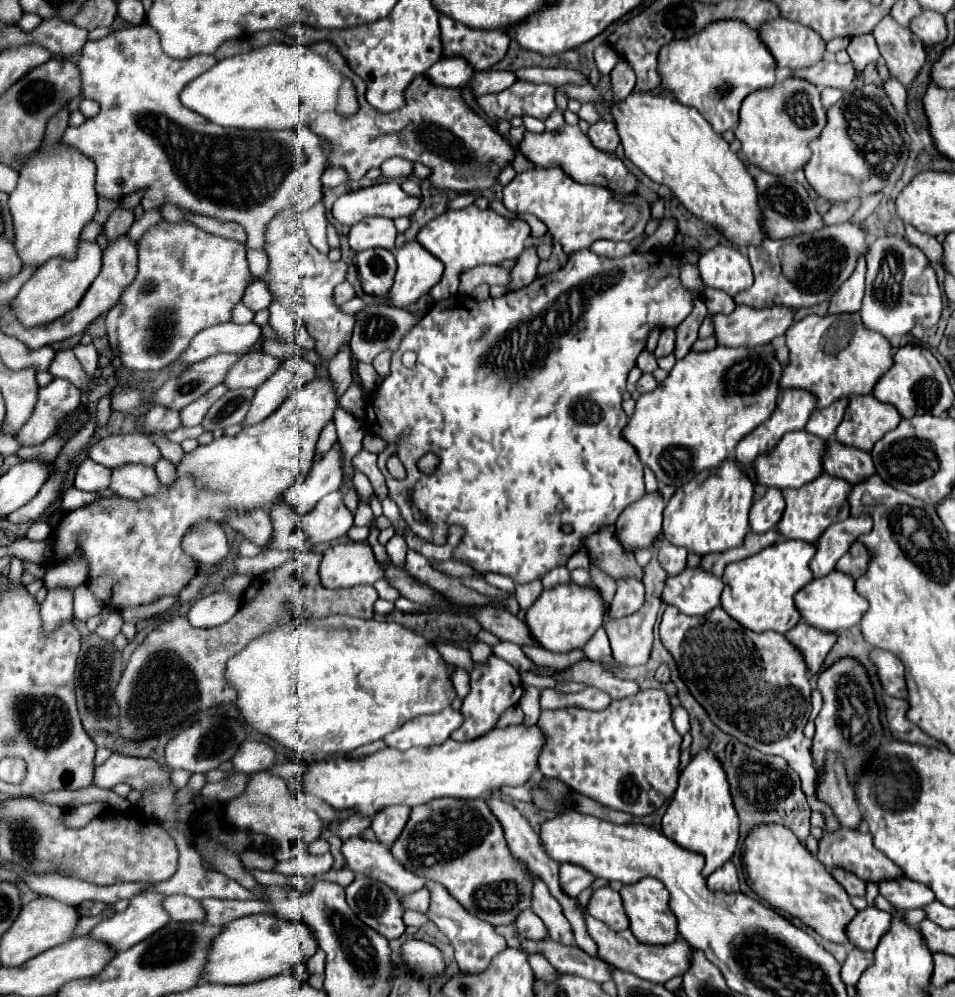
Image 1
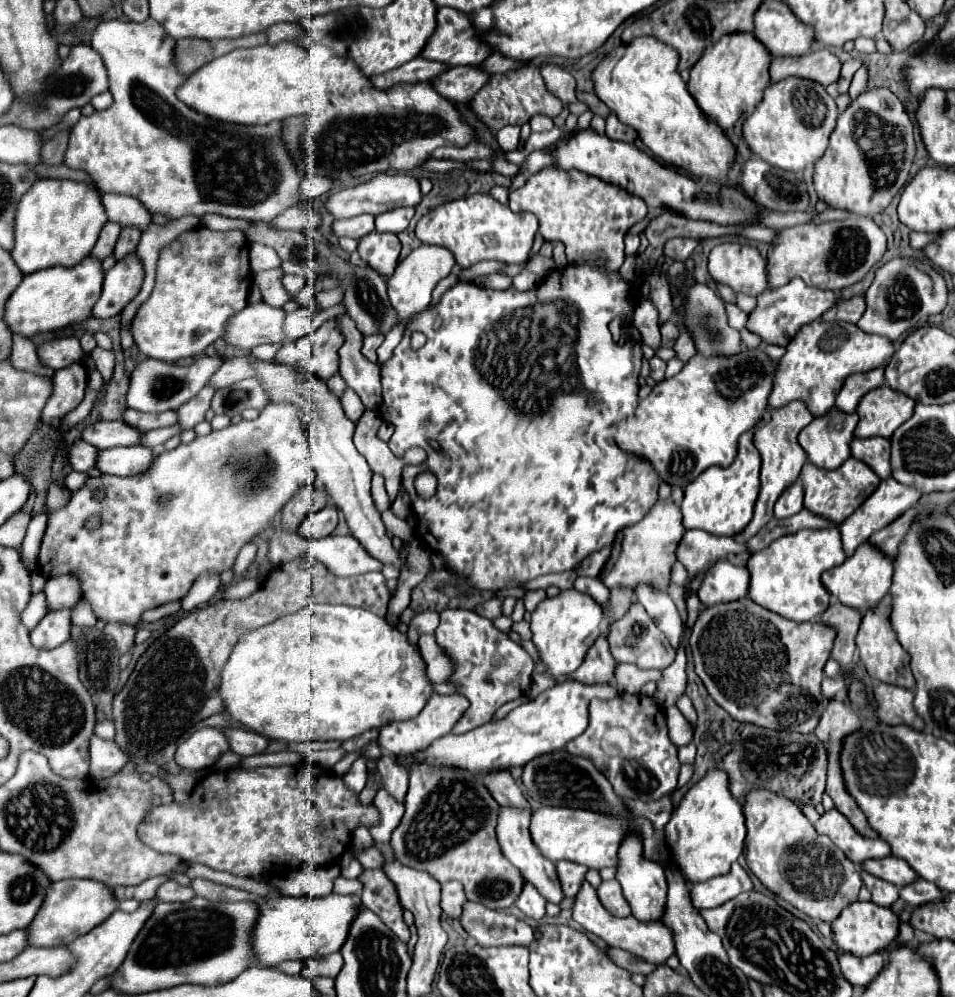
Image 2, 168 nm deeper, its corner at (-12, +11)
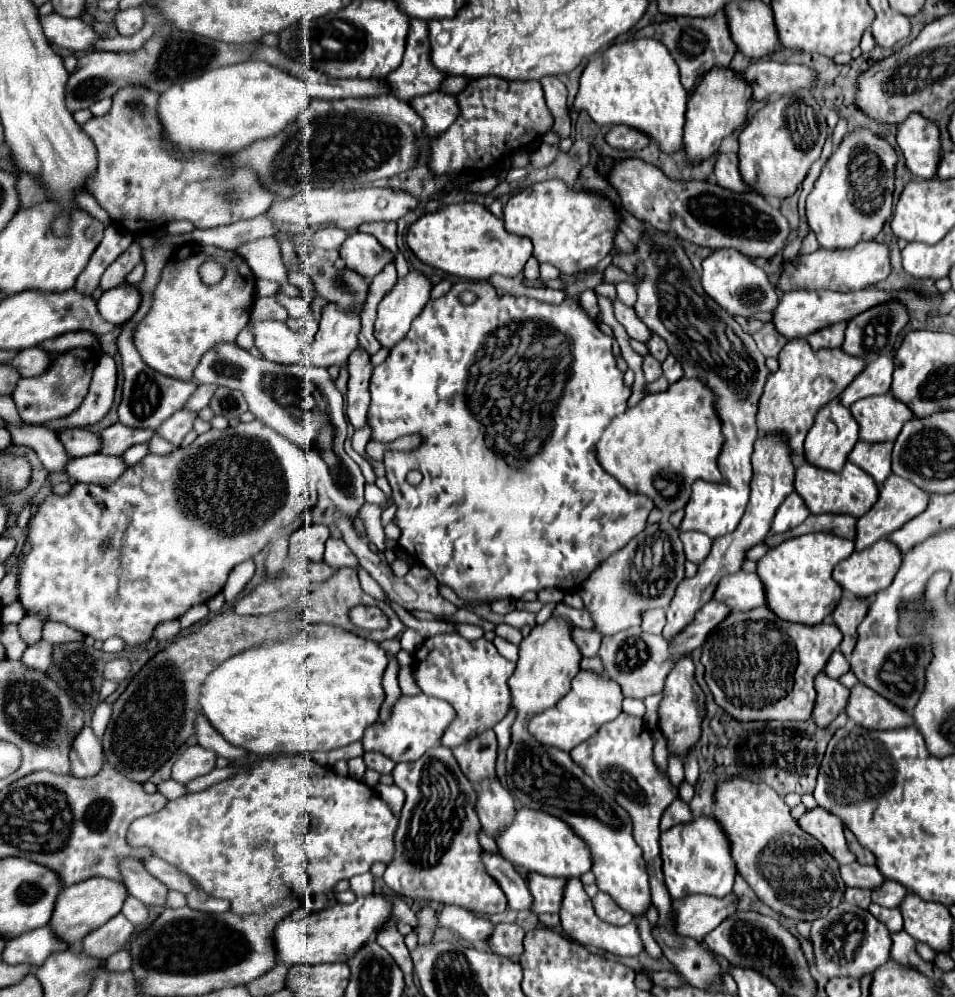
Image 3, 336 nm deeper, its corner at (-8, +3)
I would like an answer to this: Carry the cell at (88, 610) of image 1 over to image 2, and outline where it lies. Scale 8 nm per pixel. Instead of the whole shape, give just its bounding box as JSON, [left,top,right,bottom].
[72,601,96,627]

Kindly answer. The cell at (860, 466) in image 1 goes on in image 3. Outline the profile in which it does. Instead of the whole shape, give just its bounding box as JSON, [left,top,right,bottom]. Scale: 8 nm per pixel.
[848,441,892,485]

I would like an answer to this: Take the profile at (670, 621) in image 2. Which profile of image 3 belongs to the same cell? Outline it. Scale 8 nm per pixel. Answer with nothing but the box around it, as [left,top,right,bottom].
[642,609,666,635]

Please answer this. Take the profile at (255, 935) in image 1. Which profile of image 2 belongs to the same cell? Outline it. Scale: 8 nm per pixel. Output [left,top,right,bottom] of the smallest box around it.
[252,895,362,965]

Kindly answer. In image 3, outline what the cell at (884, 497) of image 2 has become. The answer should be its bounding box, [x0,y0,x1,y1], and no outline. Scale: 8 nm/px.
[854,475,930,551]

